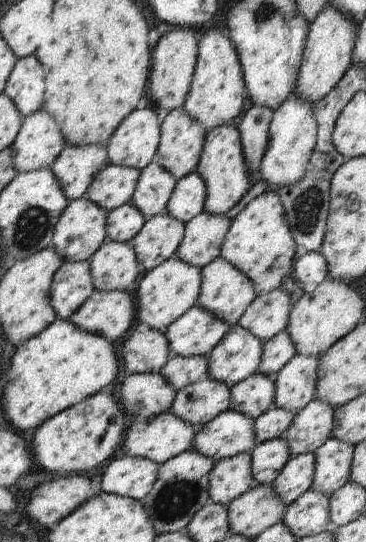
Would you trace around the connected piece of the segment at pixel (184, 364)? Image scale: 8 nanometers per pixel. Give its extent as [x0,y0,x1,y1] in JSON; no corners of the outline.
[160,354,208,391]

